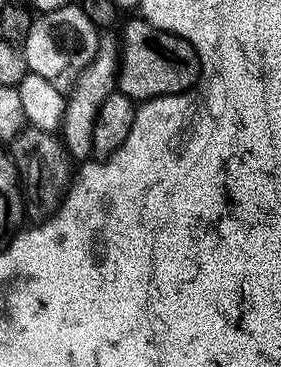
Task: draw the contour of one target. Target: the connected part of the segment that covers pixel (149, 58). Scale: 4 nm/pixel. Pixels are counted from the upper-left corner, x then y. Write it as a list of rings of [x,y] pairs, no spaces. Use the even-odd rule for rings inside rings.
[[[135,18],[126,24],[126,37],[120,40],[120,71],[116,76],[117,91],[132,102],[155,100],[157,96],[186,94],[198,82],[198,56],[194,48],[179,36],[153,28],[147,20]]]

